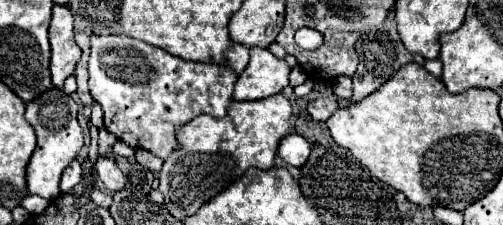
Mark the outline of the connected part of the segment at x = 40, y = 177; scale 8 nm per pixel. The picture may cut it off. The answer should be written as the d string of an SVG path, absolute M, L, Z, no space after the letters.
M48 90L34 102L26 104L26 120L34 126L38 136L38 146L32 152L32 158L26 166L26 188L28 194L44 196L46 200L54 200L60 194L60 176L62 170L76 158L82 148L82 128L76 120L78 106L76 102L64 94L64 90Z

